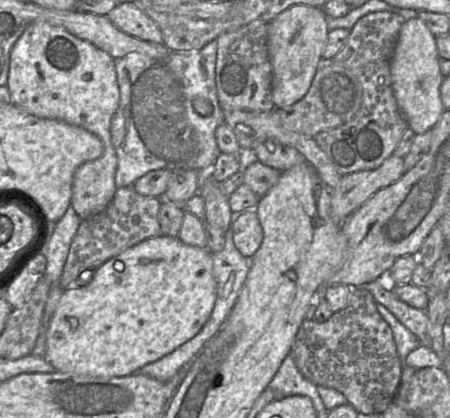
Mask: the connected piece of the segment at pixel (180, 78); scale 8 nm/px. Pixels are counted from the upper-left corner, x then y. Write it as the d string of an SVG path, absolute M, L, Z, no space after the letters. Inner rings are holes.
M213 40L204 46L201 50L189 51L171 51L171 54L162 60L156 60L139 53L130 53L124 57L114 59L114 66L116 72L117 83L119 87L120 100L119 106L111 120L111 138L117 155L117 170L115 176L115 184L117 189L127 186L133 186L135 181L143 177L150 171L166 169L170 171L178 170L196 170L199 173L209 173L216 159L221 154L218 148L215 132L218 126L223 124L223 111L221 110L217 98L216 80L215 80L215 66L217 58L217 41ZM196 98L203 98L211 103L213 112L209 116L200 115L193 107L193 100Z

